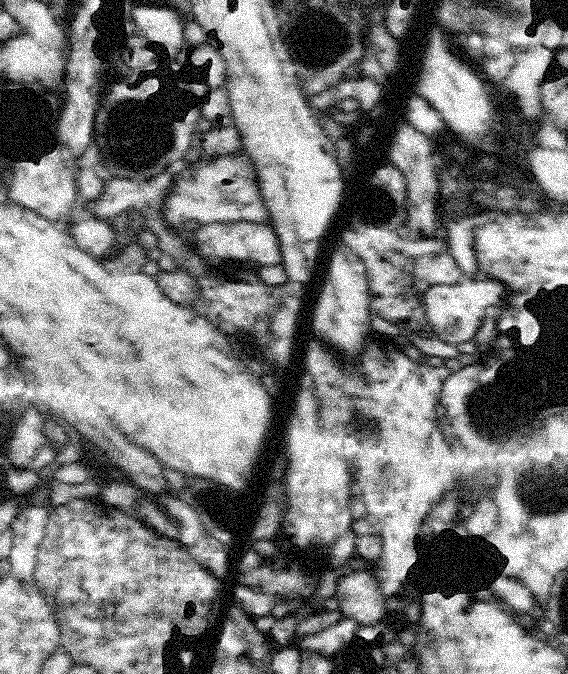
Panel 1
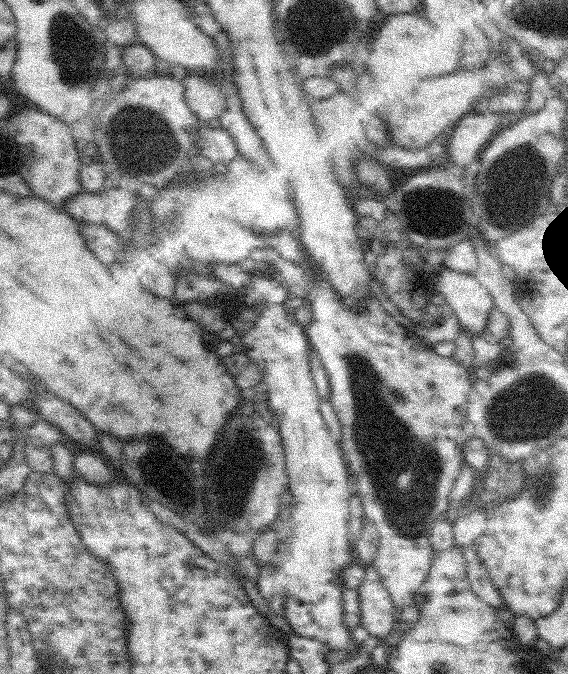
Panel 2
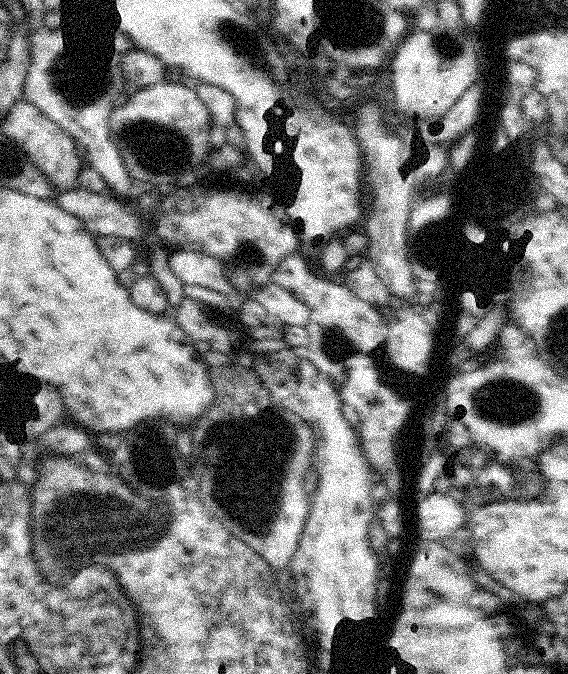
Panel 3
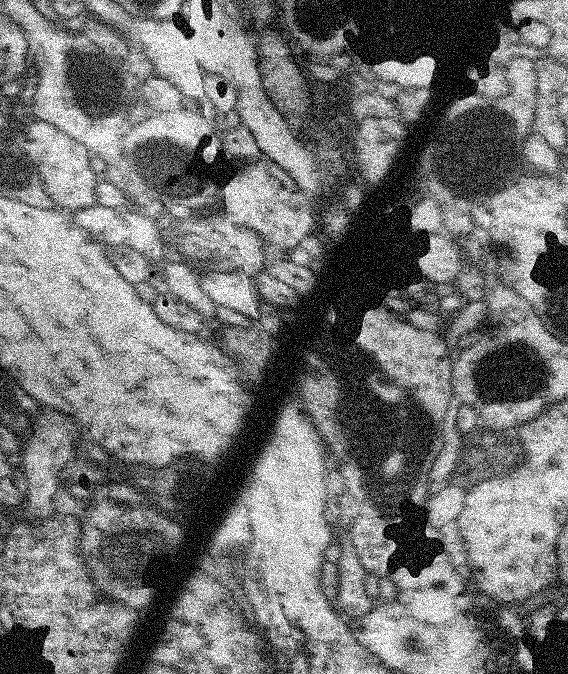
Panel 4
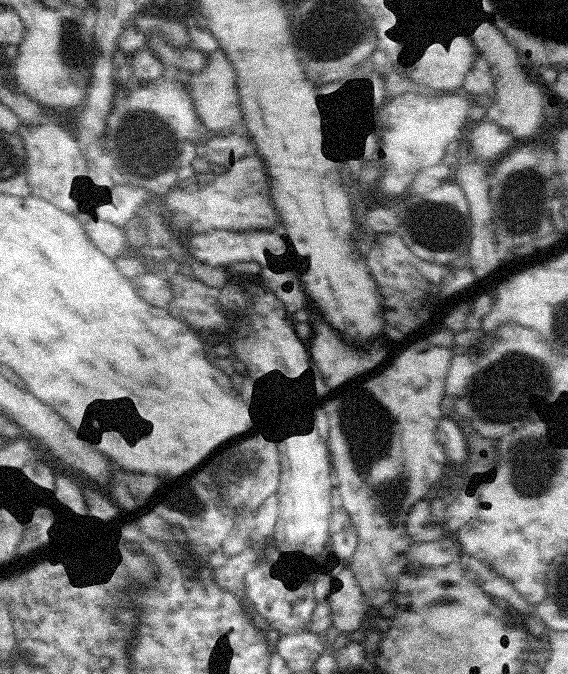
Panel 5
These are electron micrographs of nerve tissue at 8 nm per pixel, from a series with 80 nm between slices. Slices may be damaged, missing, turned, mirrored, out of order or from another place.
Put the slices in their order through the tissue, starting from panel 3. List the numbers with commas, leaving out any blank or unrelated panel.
3, 4, 2, 5, 1

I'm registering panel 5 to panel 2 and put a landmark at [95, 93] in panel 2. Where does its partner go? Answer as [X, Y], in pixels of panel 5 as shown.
[99, 98]

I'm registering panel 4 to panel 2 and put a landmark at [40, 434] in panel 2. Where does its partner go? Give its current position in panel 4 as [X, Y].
[63, 479]

